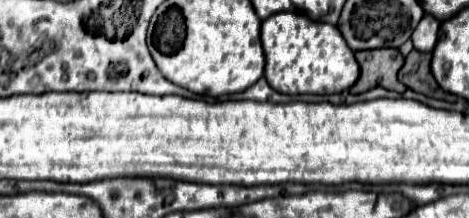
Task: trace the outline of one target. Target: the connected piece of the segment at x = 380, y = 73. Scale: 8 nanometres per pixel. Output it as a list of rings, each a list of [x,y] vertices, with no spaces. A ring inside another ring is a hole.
[[[374,49],[358,51],[356,61],[360,65],[360,79],[350,87],[350,93],[364,93],[374,87],[384,87],[396,93],[404,93],[406,87],[398,83],[396,75],[404,63],[398,49]]]

